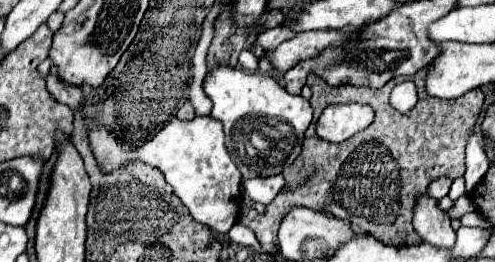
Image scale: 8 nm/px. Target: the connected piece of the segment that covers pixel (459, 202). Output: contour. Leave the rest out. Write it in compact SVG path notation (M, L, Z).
M463 195L454 202L453 207L447 213L451 219L460 219L463 215L476 211L477 207L471 197Z

